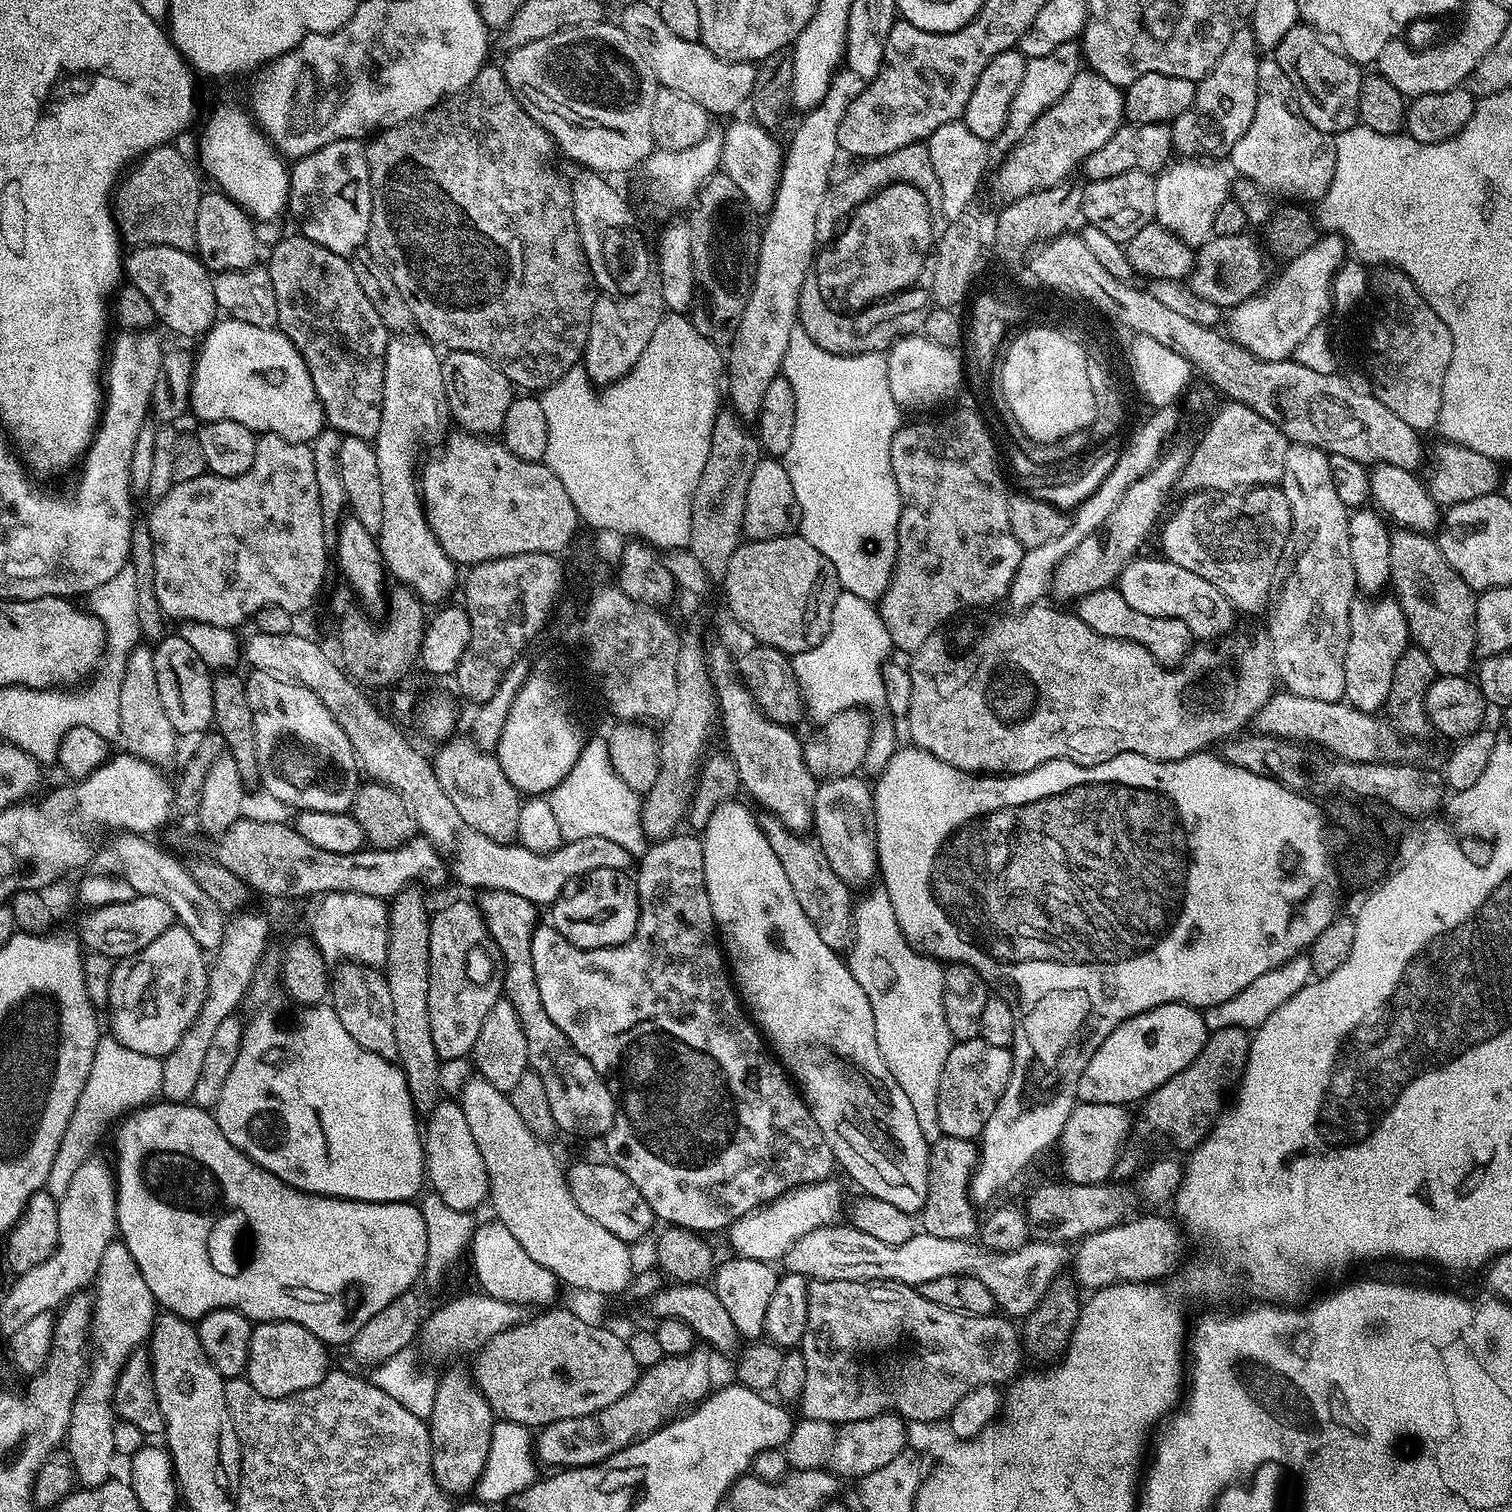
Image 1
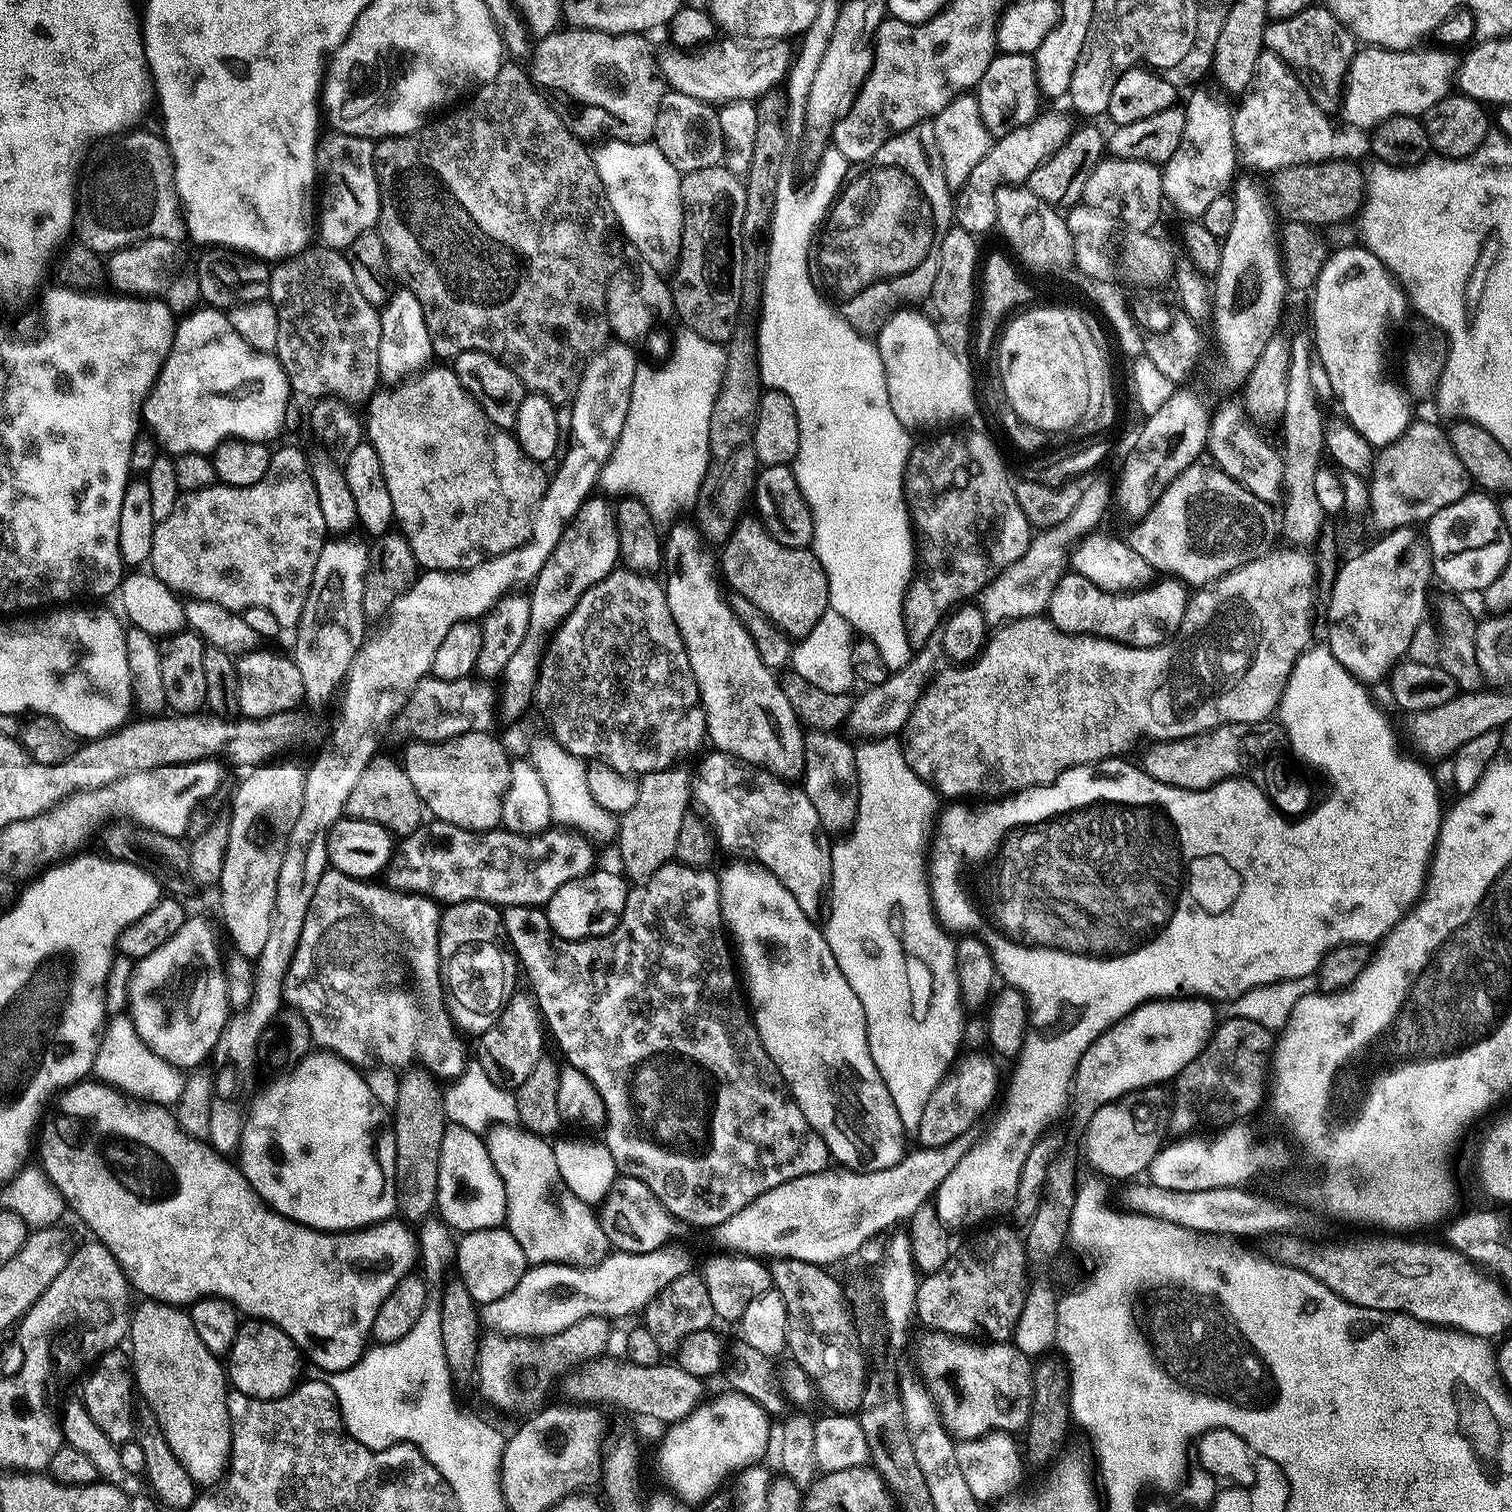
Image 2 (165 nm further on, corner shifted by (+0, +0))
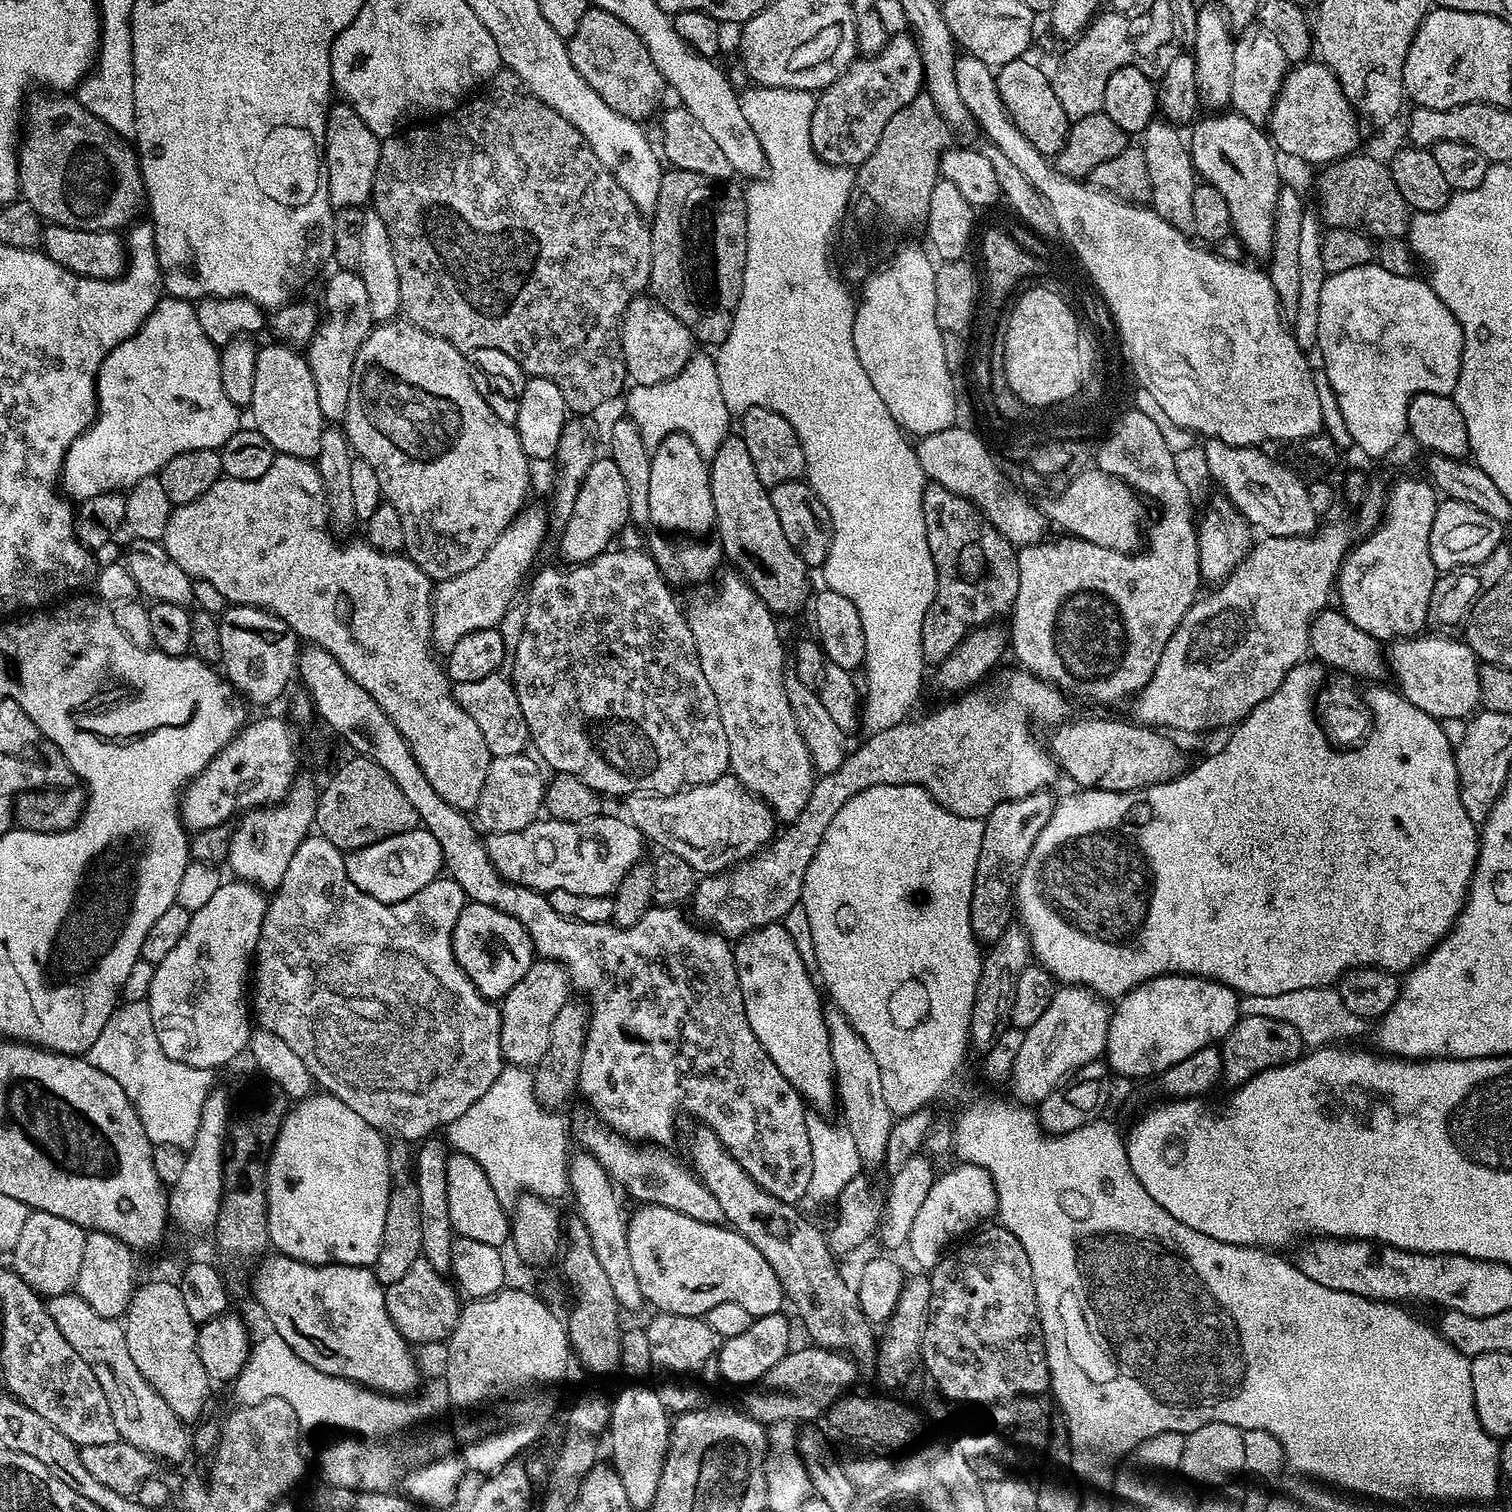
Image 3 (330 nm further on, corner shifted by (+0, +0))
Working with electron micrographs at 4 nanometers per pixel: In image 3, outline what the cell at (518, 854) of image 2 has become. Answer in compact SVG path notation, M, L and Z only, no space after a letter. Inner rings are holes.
M601 814L586 822L562 822L551 818L537 818L533 824L513 832L493 832L487 837L490 862L512 884L529 888L535 892L550 893L554 890L570 890L570 894L612 896L616 888L630 874L630 870L641 863L646 841L627 819Z

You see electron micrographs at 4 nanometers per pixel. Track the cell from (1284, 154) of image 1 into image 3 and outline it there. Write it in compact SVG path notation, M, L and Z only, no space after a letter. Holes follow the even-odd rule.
M1253 22L1235 37L1234 90L1231 107L1250 122L1264 126L1269 123L1272 109L1280 99L1284 78L1290 71L1290 62L1278 46L1278 38L1270 34L1259 22Z

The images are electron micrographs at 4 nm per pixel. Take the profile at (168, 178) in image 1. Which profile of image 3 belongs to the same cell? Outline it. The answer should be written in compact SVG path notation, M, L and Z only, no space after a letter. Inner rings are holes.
M40 95L44 96L27 105L22 120L24 141L18 144L22 199L38 210L41 221L67 228L115 232L135 221L146 193L133 145L118 138L71 95Z

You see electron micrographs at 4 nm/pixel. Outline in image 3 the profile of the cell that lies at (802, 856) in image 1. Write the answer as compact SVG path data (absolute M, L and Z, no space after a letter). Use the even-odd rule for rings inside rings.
M731 774L709 784L693 784L669 796L635 792L627 797L626 804L627 819L643 834L645 841L652 843L653 840L657 849L686 858L701 874L726 872L736 867L741 860L748 860L767 848L778 832L776 813Z

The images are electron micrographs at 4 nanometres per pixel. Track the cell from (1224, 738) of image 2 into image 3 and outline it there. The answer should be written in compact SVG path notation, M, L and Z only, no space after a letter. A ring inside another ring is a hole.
M1071 720L1055 729L1050 751L1059 771L1063 775L1065 772L1081 789L1136 792L1151 784L1175 780L1185 771L1186 763L1179 746L1163 731L1139 722L1127 724L1124 720Z

